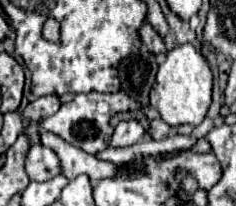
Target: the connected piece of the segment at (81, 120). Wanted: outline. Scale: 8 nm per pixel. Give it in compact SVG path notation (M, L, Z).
M118 91L118 93L80 93L74 97L74 101L64 103L58 113L42 119L40 129L60 133L60 137L64 141L84 149L86 153L98 153L110 145L110 135L114 131L112 125L110 125L110 129L104 129L106 119L112 119L112 115L116 115L120 111L136 111L136 109L138 109L138 103L122 91Z

